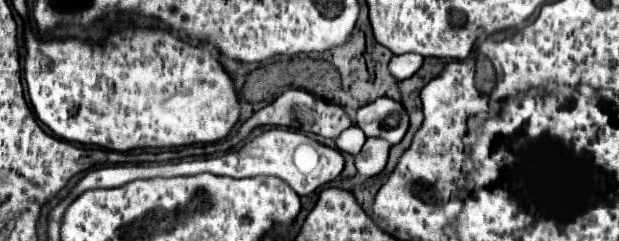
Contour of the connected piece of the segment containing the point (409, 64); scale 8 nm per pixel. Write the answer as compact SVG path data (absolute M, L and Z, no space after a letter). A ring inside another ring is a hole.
M404 53L404 55L396 55L390 61L390 73L398 79L404 81L408 77L412 77L420 67L422 67L424 57L418 53Z

